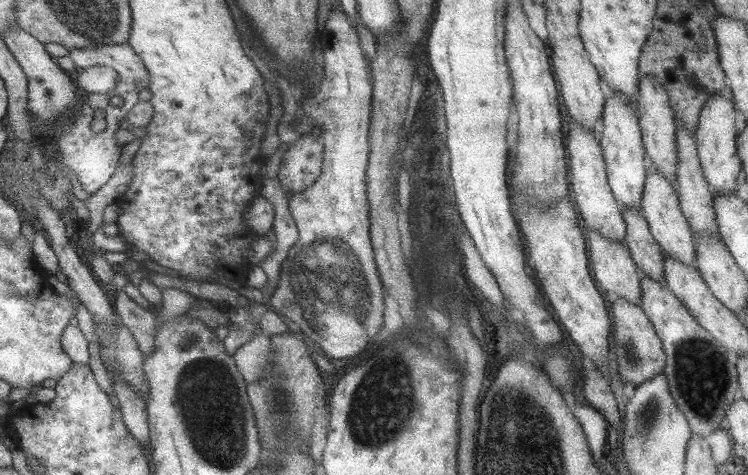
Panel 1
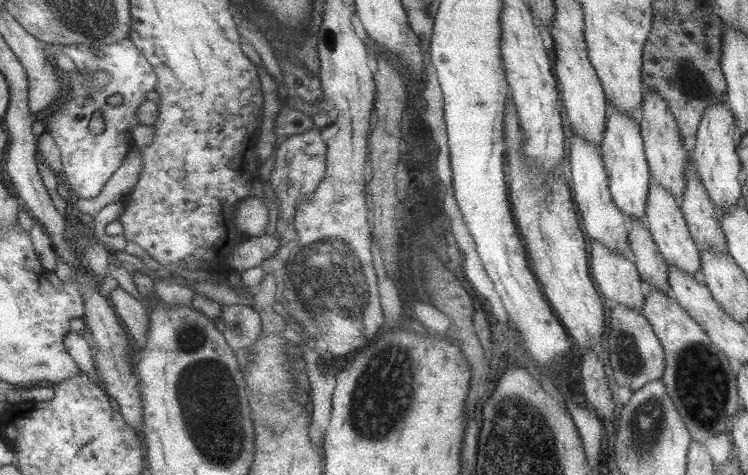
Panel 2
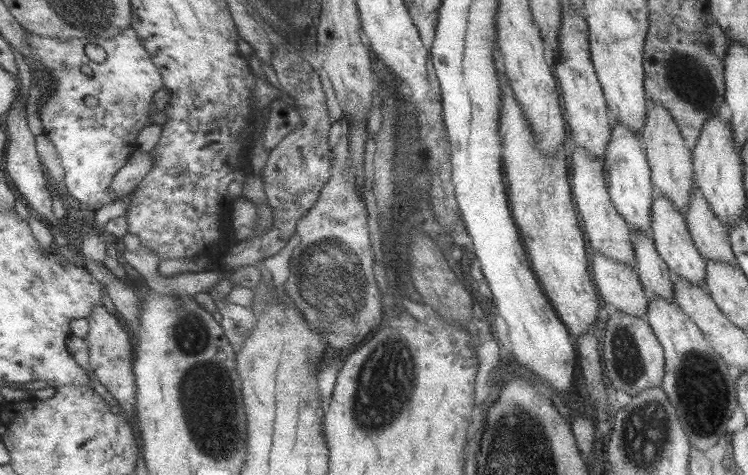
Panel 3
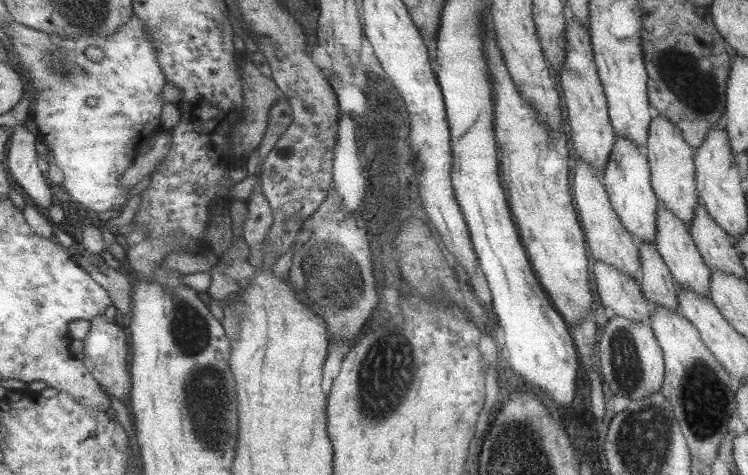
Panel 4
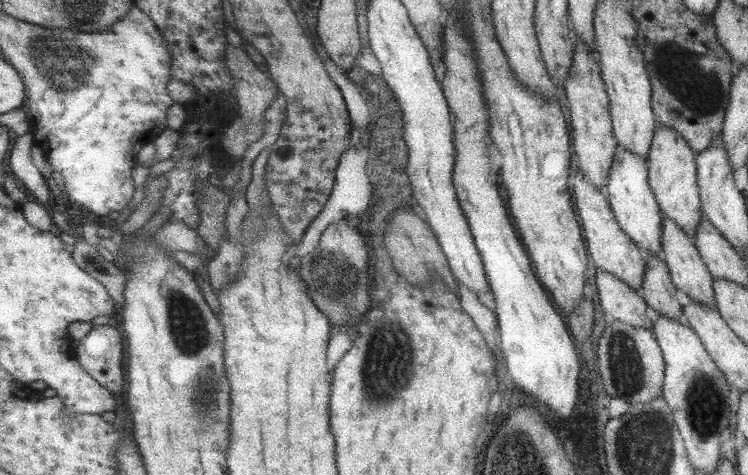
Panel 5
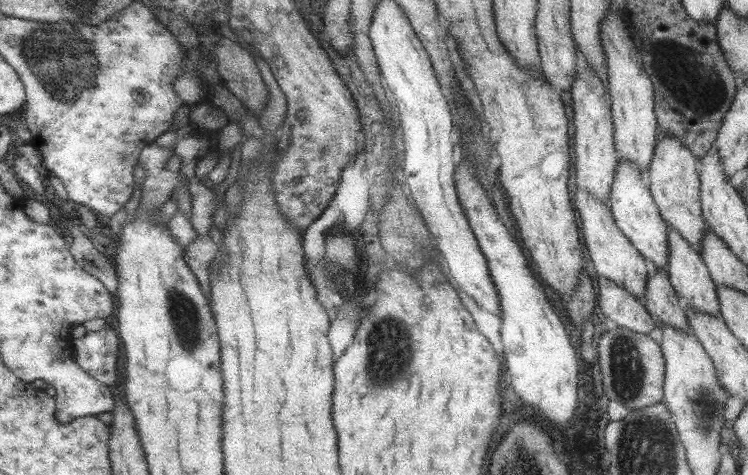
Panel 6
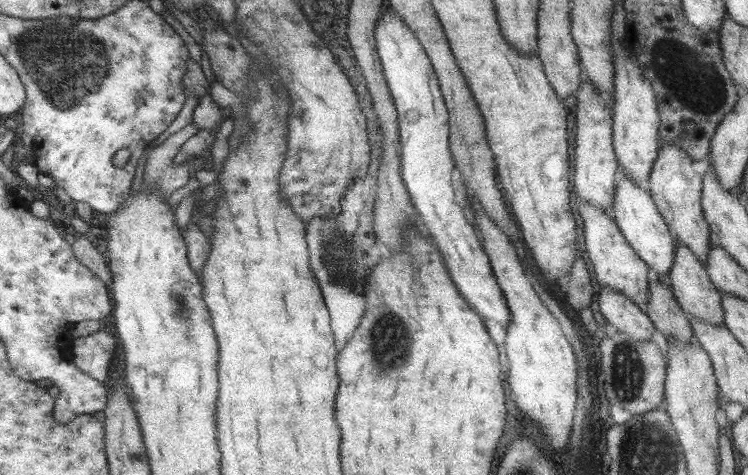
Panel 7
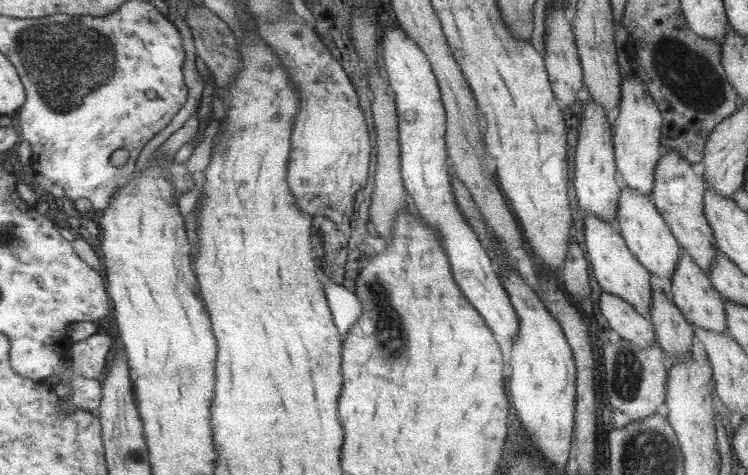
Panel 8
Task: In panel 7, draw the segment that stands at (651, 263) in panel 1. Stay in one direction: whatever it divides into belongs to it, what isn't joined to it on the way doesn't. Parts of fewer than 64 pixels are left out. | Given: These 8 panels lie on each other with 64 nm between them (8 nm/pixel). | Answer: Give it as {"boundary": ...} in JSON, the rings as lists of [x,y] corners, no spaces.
{"boundary":[[[663,281],[649,284],[646,314],[668,340],[672,338],[680,344],[688,344],[695,334],[690,321],[686,318],[686,313],[680,308],[673,292],[670,292],[669,286]]]}

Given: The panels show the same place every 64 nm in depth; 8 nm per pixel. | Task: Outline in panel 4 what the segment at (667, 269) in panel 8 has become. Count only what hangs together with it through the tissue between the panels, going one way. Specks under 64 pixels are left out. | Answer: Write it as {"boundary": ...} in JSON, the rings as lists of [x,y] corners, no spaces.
{"boundary":[[[616,134],[616,142],[612,146],[612,152],[608,156],[606,168],[600,178],[624,229],[638,242],[649,243],[655,248],[656,210],[658,210],[659,200],[652,188],[651,170],[645,151],[636,146],[632,140],[620,138]]]}

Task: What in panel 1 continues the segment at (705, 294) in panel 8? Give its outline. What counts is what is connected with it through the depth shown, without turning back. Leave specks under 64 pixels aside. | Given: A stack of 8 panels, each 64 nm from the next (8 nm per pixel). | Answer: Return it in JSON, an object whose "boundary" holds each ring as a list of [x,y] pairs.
{"boundary":[[[656,169],[646,176],[644,194],[642,194],[640,208],[641,214],[649,224],[649,230],[656,243],[661,247],[663,255],[670,256],[685,266],[695,268],[697,238],[690,229],[688,221],[681,211],[679,198],[675,186],[664,178]]]}

